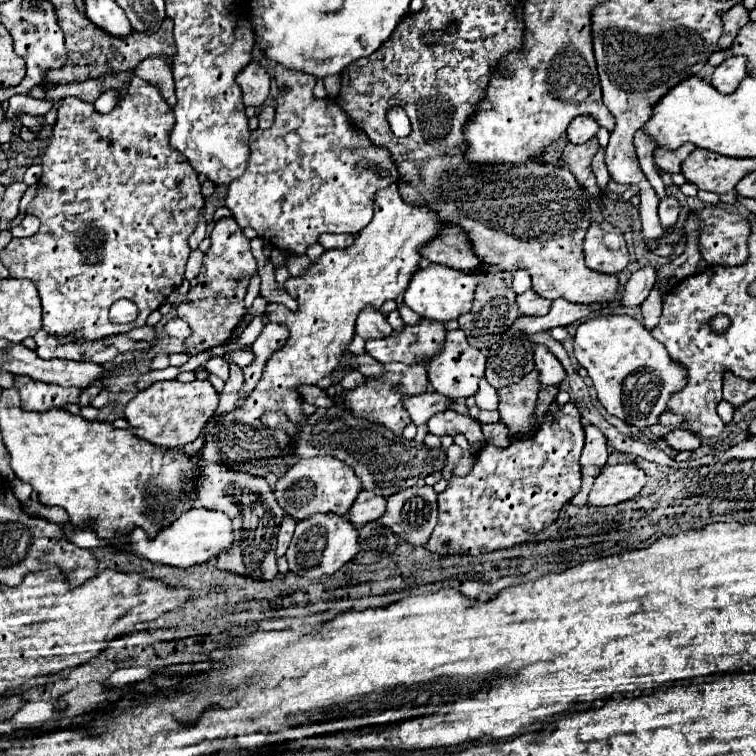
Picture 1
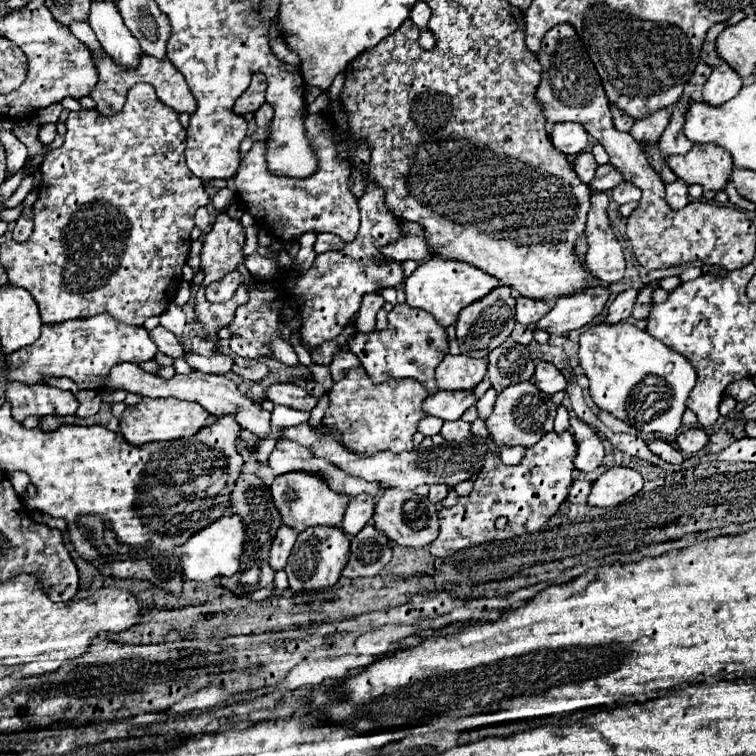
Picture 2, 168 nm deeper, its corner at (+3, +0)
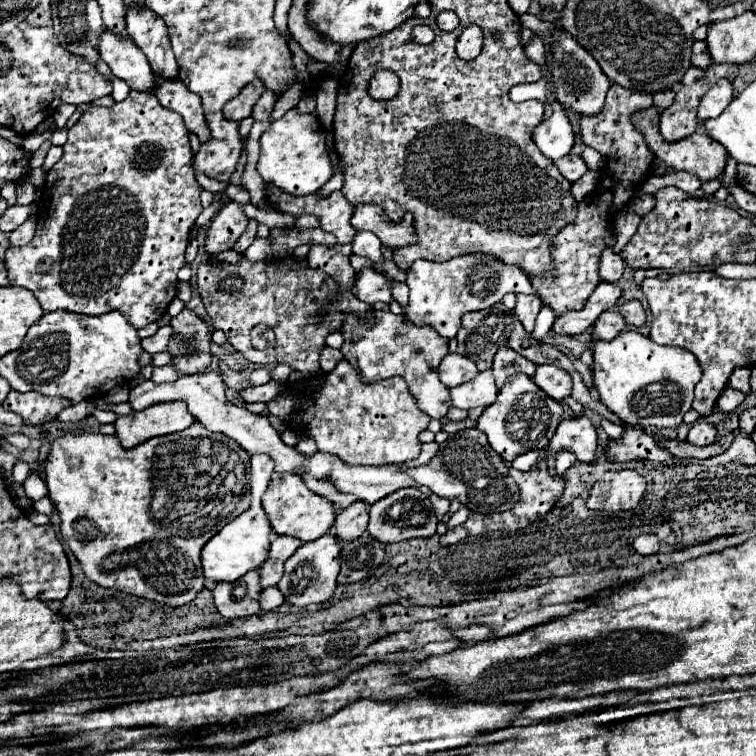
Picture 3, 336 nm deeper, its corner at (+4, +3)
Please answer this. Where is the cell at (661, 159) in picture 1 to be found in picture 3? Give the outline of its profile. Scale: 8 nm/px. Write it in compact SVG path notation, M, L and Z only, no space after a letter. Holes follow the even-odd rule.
M710 65L702 79L698 79L694 85L682 85L676 93L674 103L660 115L660 135L664 141L674 143L680 139L690 137L698 127L698 103L704 97L704 93L722 77L728 77L734 81L738 75L738 65Z

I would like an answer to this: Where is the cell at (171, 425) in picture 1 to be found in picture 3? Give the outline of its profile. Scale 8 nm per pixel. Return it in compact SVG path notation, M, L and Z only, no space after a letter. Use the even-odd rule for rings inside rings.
M170 401L164 405L152 405L130 415L120 415L116 419L116 437L120 445L130 449L152 437L168 435L190 427L196 419L188 413L184 401Z

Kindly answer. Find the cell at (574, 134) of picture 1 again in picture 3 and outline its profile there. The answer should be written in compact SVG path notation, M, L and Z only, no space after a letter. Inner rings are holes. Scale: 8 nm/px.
M554 101L552 107L554 107L554 113L550 115L550 119L542 121L536 127L532 139L546 157L556 161L556 159L568 155L570 149L574 147L574 129L572 129L562 105L558 101Z

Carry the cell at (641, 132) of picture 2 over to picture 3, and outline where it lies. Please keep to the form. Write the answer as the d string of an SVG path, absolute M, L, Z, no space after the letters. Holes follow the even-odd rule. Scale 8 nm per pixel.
M668 89L668 91L658 91L658 93L654 93L654 105L656 105L656 109L662 113L662 111L666 111L670 105L672 105L672 101L674 101L674 91L672 89Z

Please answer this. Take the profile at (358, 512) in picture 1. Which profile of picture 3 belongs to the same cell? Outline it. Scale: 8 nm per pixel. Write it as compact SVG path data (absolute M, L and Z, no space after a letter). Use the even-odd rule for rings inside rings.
M354 501L350 507L338 513L332 533L340 541L354 541L358 539L368 525L368 505L364 501Z

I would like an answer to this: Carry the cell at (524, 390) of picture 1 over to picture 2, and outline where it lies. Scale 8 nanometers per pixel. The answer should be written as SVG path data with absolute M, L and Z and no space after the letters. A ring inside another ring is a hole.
M519 382L507 386L501 394L497 394L497 402L493 414L487 418L487 428L497 446L525 446L531 448L545 434L553 430L553 420L557 414L557 404L551 402L547 394L535 388L531 382Z

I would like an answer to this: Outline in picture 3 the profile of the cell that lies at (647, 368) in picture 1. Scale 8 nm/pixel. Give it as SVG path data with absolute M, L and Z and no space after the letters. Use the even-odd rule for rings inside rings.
M636 329L622 331L612 341L594 341L592 345L594 365L592 377L594 387L600 393L600 401L616 413L626 425L638 425L642 429L664 429L664 427L678 427L686 411L690 411L694 399L694 387L702 377L702 369L696 361L696 355L682 349L682 347L664 347L648 339Z

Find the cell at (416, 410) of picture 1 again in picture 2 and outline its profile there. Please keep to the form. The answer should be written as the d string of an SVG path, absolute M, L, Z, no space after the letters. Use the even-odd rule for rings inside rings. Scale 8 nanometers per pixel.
M439 390L435 396L427 396L425 412L441 420L459 420L463 412L471 408L475 402L477 396L471 390L463 390L463 392Z

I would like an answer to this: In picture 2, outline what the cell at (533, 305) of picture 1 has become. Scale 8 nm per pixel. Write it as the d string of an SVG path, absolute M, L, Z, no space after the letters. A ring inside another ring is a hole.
M517 298L517 308L515 308L515 318L517 322L525 326L537 324L545 314L549 312L549 306L543 300L533 300L533 298Z

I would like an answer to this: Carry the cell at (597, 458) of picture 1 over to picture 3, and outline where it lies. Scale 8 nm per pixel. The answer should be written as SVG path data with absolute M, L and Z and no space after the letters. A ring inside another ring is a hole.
M588 417L562 419L548 447L550 447L550 455L558 453L560 449L568 449L576 455L578 461L590 463L596 459L598 453L596 427L590 423Z

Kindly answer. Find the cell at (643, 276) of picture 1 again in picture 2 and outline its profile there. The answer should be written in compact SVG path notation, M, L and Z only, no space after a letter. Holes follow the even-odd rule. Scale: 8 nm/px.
M633 288L621 292L621 294L611 302L611 306L609 306L607 324L619 324L619 322L625 322L625 320L631 316L635 298L637 298L637 290L633 290Z

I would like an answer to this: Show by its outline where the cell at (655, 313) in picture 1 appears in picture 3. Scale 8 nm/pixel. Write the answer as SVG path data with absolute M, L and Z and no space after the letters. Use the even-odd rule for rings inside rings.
M632 299L632 301L626 301L620 305L620 313L624 315L626 323L632 325L632 327L640 327L644 321L646 321L646 313L644 313L644 307L640 301Z

